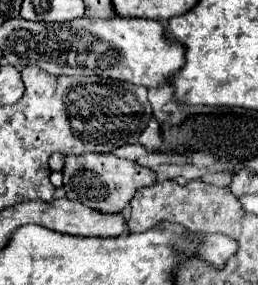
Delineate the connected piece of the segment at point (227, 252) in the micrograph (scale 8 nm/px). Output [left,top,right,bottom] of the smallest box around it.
[198,235,238,267]

